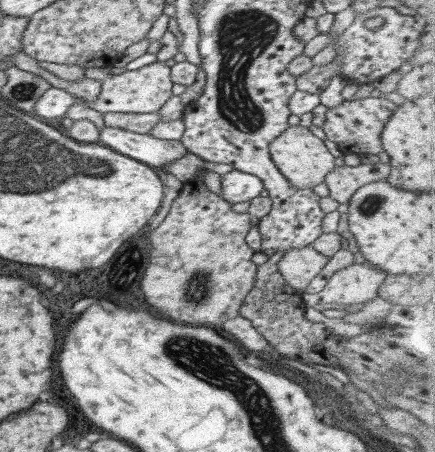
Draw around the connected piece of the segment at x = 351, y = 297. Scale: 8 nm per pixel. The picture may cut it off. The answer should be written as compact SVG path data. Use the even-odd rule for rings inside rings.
M353 263L341 271L336 271L319 294L303 293L301 299L306 306L314 306L315 304L325 305L328 303L336 303L338 305L367 304L378 296L379 286L387 275L384 271L376 267L373 268L368 263L359 266Z

